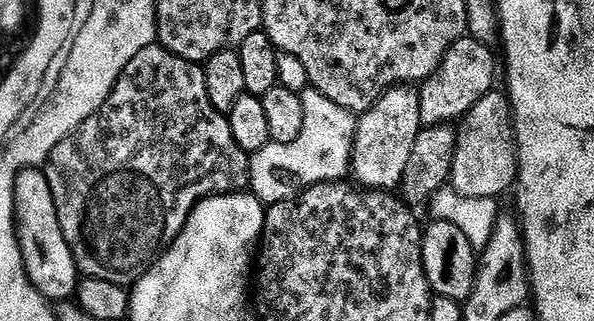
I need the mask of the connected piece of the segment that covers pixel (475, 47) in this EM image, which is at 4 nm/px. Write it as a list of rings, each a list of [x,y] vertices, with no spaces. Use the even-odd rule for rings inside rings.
[[[463,35],[459,41],[452,43],[437,71],[427,81],[421,82],[419,99],[423,126],[441,125],[452,119],[449,117],[465,118],[469,110],[495,88],[494,54],[493,48],[469,35]]]

